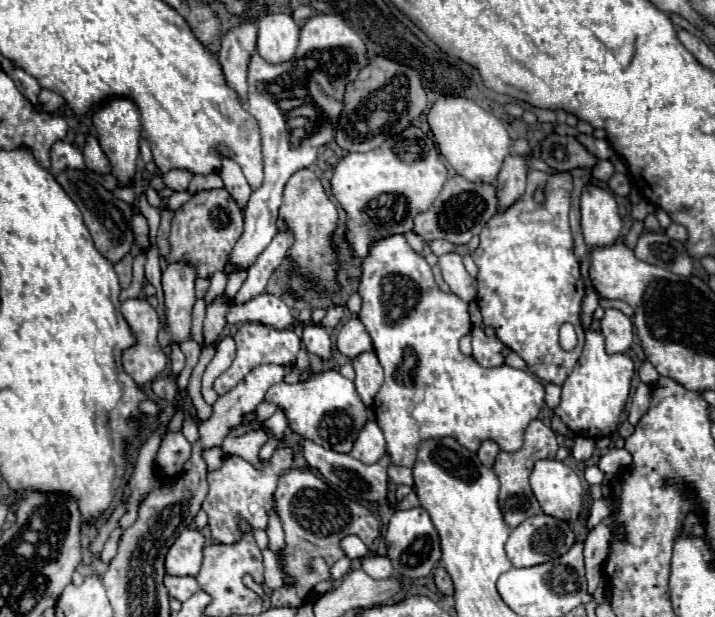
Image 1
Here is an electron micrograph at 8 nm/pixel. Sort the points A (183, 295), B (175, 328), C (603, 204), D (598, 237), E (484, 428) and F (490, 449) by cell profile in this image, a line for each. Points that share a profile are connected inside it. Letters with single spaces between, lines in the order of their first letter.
A B
C D
E
F

